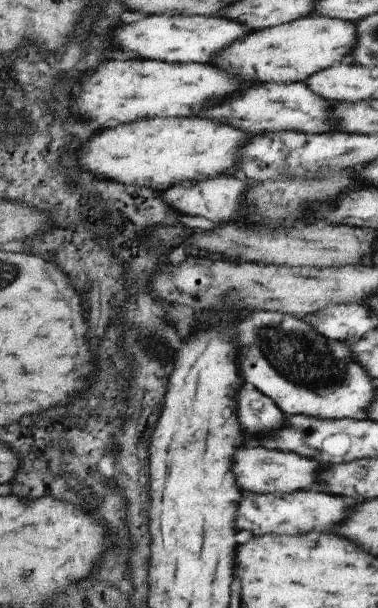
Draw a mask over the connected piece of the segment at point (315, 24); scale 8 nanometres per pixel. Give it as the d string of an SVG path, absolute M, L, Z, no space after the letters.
M307 16L289 24L257 30L249 34L249 38L241 38L241 42L233 42L233 46L229 46L229 50L213 64L255 82L303 82L309 74L327 68L331 62L351 60L349 52L355 48L355 40L357 28L354 22Z

